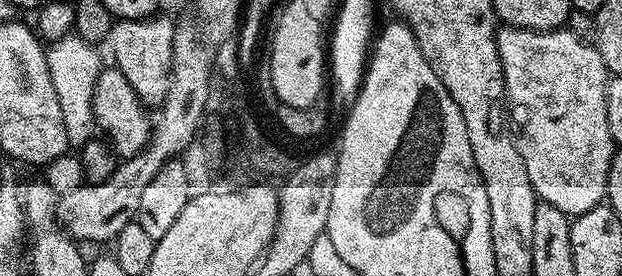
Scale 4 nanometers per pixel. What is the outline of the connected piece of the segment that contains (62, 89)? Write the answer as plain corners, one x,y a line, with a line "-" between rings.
76,34
61,38
46,49
49,78
53,78
53,90
57,90
61,118
65,118
67,142
75,150
80,150
97,136
93,118
93,86
97,82
101,67
98,51
100,49
96,45
83,41

